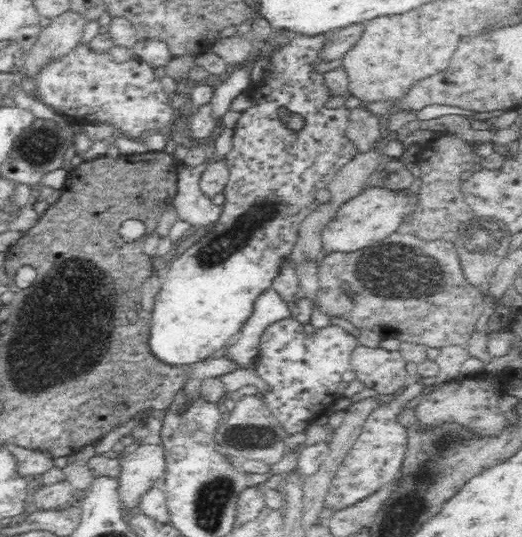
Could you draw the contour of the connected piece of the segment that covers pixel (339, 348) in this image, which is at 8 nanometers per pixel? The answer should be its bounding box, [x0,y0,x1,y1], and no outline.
[255,318,360,436]

